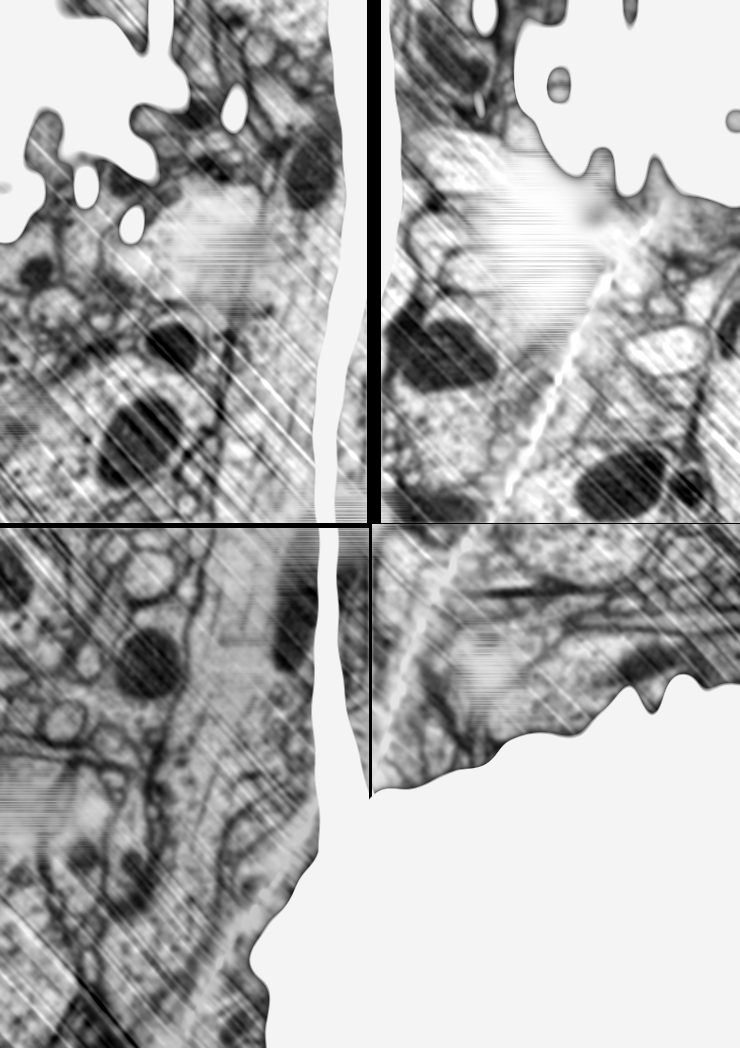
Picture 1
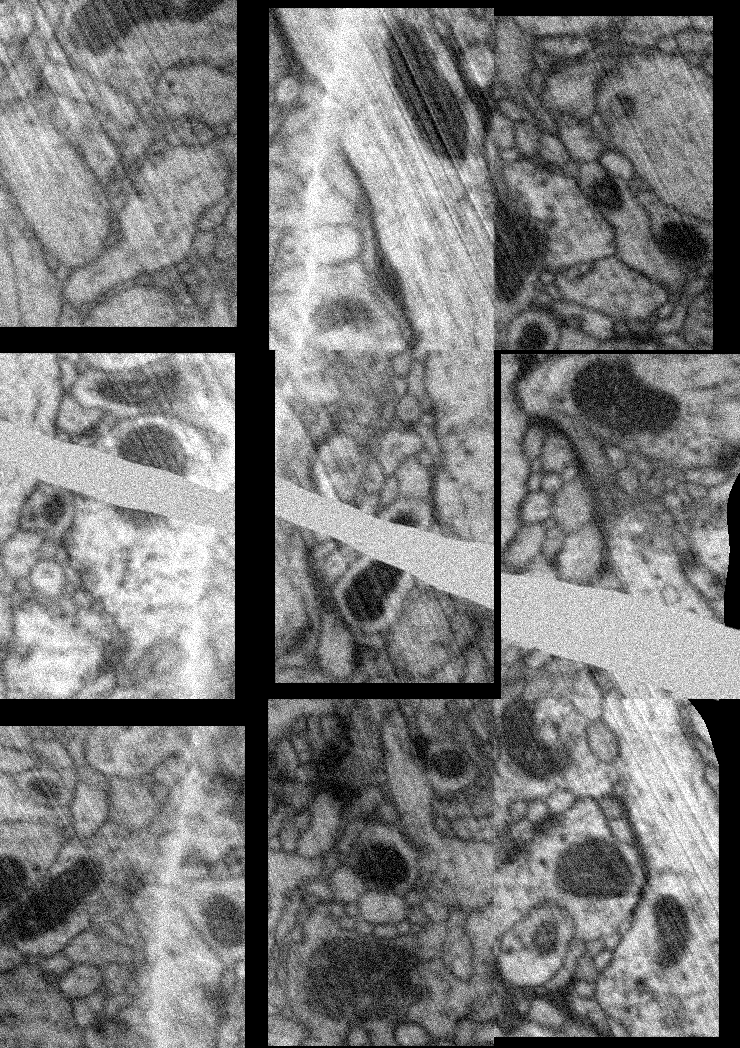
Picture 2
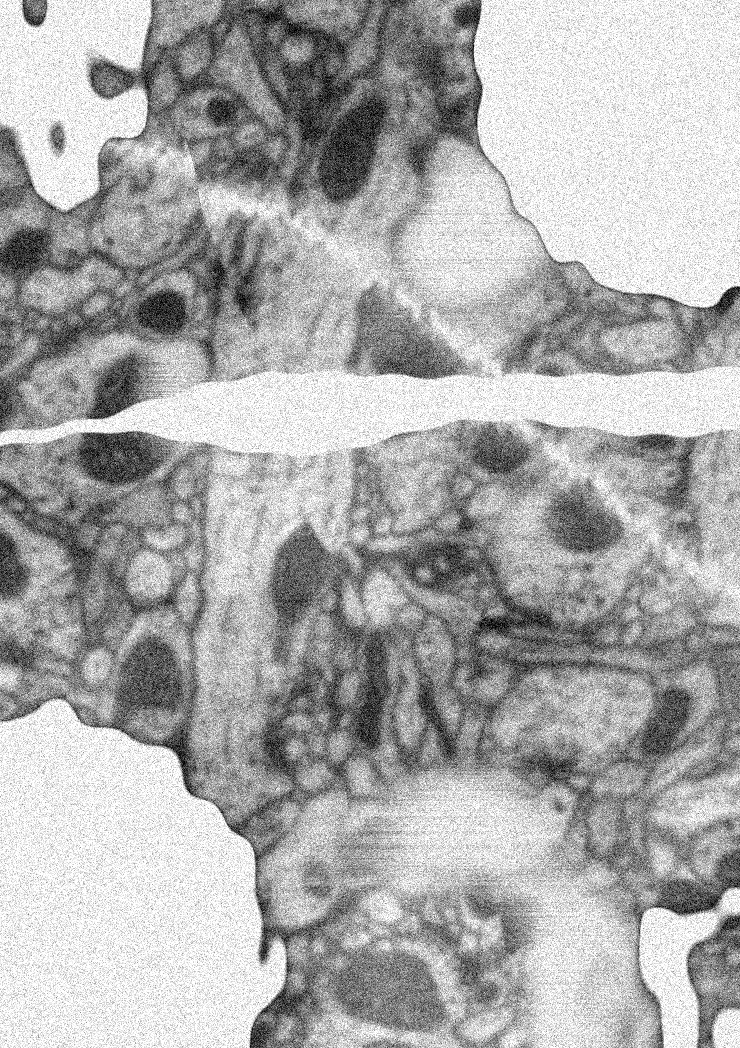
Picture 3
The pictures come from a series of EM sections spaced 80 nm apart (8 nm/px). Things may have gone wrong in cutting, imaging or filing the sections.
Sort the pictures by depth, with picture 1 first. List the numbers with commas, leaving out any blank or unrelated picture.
1, 3, 2

